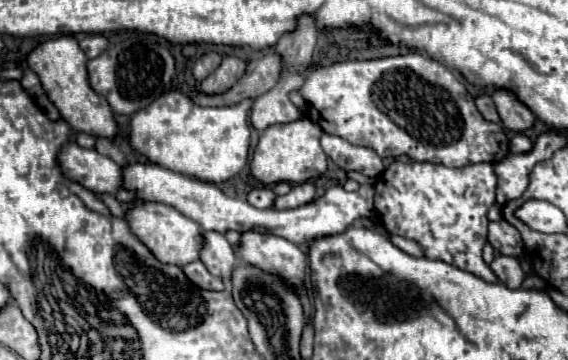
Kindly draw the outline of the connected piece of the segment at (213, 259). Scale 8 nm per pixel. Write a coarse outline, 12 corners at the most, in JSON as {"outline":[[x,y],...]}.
{"outline":[[203,231],[199,259],[229,281],[237,263],[223,233]]}

